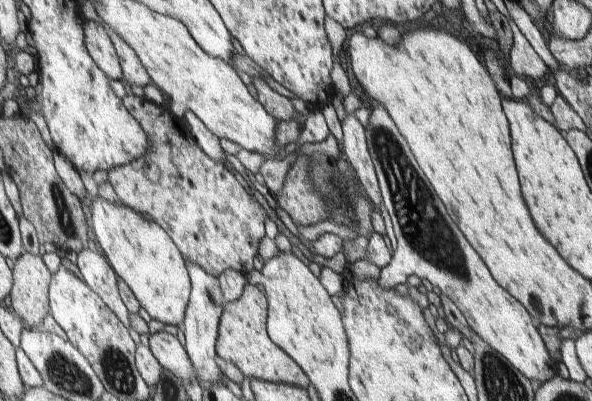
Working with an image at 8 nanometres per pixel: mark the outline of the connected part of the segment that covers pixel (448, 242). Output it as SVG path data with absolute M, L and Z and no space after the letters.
M379 105L372 109L366 127L366 136L382 187L384 205L397 237L397 249L395 249L393 261L386 268L382 268L382 276L378 281L379 285L391 290L399 283L406 283L409 275L416 275L419 279L427 279L433 286L435 285L443 294L448 296L459 307L460 311L465 313L465 317L469 319L469 325L471 325L473 331L499 353L502 353L519 372L523 372L536 385L548 382L555 377L557 375L555 363L540 329L533 321L532 313L496 280L484 258L471 245L469 238L465 237L460 225L457 225L452 214L449 213L448 206L439 197L427 174L419 165L411 146L401 133L396 121L393 121L391 115L383 106Z

